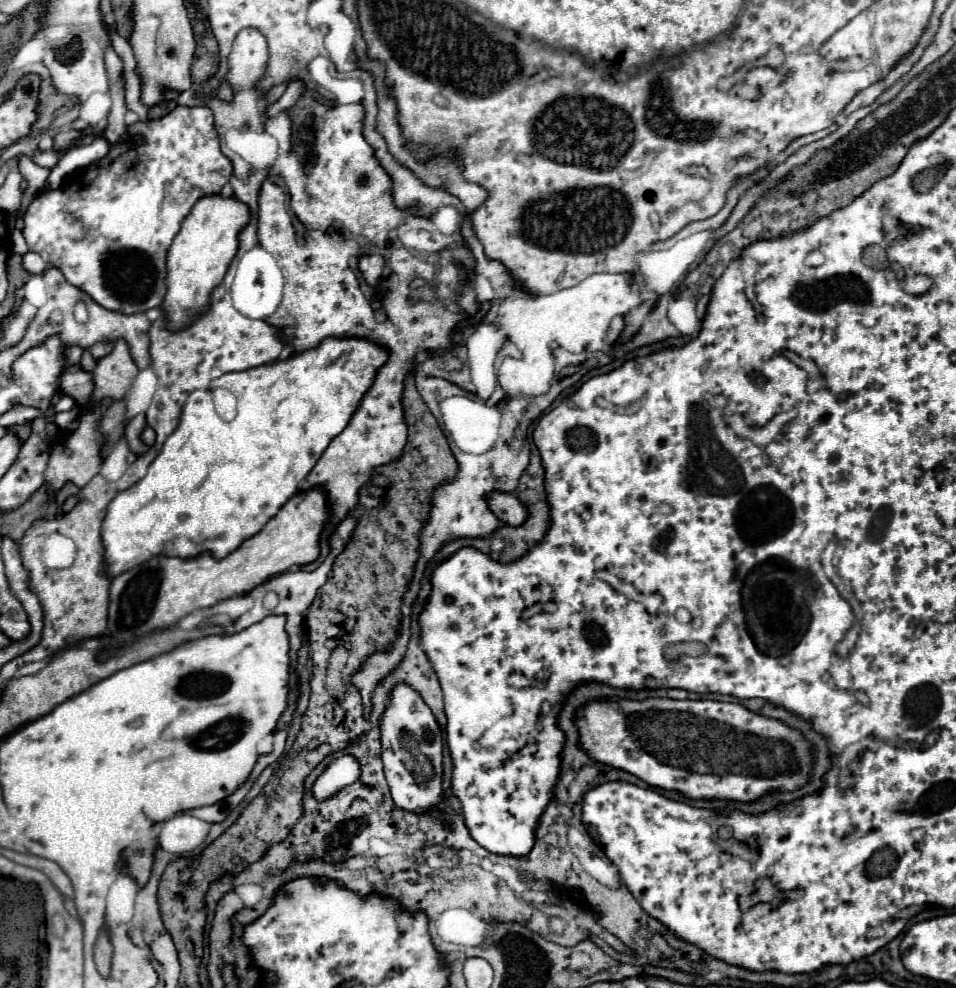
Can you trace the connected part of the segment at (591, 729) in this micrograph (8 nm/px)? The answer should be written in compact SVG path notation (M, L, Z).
M603 698L603 700L591 700L585 706L575 710L575 726L579 732L579 748L585 750L589 754L589 758L611 766L611 768L619 768L625 770L637 778L641 778L643 782L647 782L649 786L657 786L663 790L677 790L687 798L695 798L695 800L709 800L709 798L717 798L717 800L737 800L737 802L751 802L763 794L767 794L769 790L795 790L799 786L803 786L807 782L807 774L811 770L813 758L811 758L811 746L809 742L801 736L801 732L791 730L787 726L783 726L779 720L771 720L765 716L759 716L739 704L725 704L725 702L715 702L715 700L671 700L671 698L645 698L645 700L627 700L627 698Z

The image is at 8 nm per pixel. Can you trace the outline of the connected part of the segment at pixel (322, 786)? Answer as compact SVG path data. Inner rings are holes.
M343 754L325 766L325 770L317 776L317 780L313 784L311 794L317 800L327 800L327 798L335 796L341 788L353 784L359 776L361 776L359 760L351 754Z

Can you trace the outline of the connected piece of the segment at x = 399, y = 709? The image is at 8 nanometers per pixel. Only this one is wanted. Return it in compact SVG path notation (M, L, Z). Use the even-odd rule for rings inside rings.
M409 684L393 686L389 694L389 704L379 718L381 730L381 760L385 768L385 778L391 788L395 804L409 812L427 812L441 802L441 730L431 714L429 706L423 702L419 692Z

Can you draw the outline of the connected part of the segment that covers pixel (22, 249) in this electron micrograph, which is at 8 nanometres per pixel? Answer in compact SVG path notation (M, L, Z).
M13 230L11 234L12 252L15 254L25 254L28 252L28 246L25 244L25 238L23 238L23 232L21 230Z

